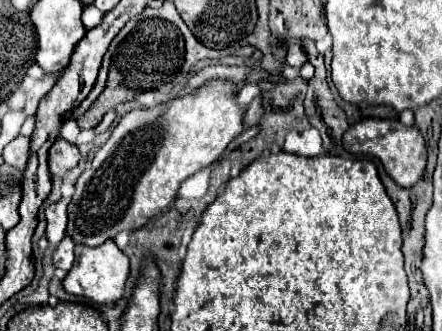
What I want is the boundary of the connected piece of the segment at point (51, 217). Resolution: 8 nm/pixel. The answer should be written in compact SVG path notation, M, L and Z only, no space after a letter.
M60 200L46 208L46 220L48 220L46 238L52 246L58 246L66 234L66 206L68 206L68 200Z

